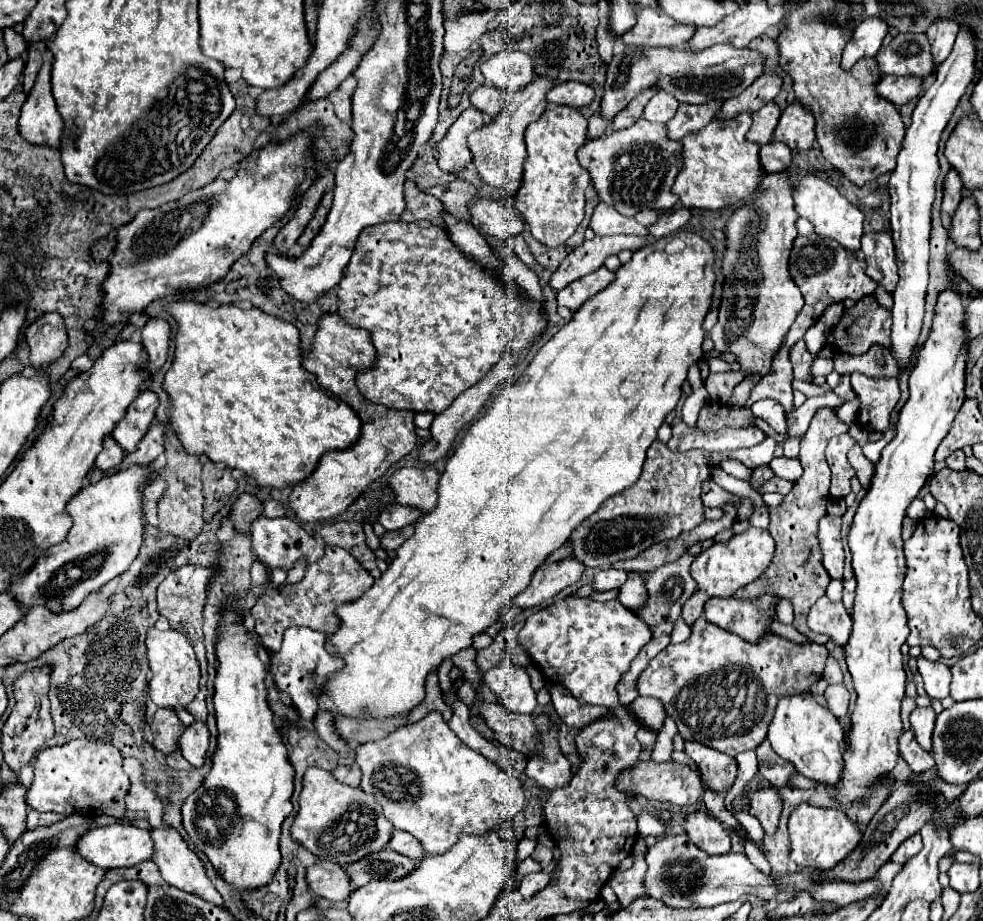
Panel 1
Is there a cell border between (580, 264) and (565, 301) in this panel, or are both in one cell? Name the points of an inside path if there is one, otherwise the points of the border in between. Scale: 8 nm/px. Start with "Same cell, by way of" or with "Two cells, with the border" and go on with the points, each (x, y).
Two cells, with the border (558, 292), (560, 289), (564, 289), (566, 285), (572, 283), (572, 281), (581, 279), (604, 266)

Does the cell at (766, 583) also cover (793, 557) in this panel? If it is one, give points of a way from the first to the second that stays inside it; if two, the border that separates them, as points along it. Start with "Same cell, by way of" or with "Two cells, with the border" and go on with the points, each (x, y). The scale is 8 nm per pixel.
Same cell, by way of (781, 572)

